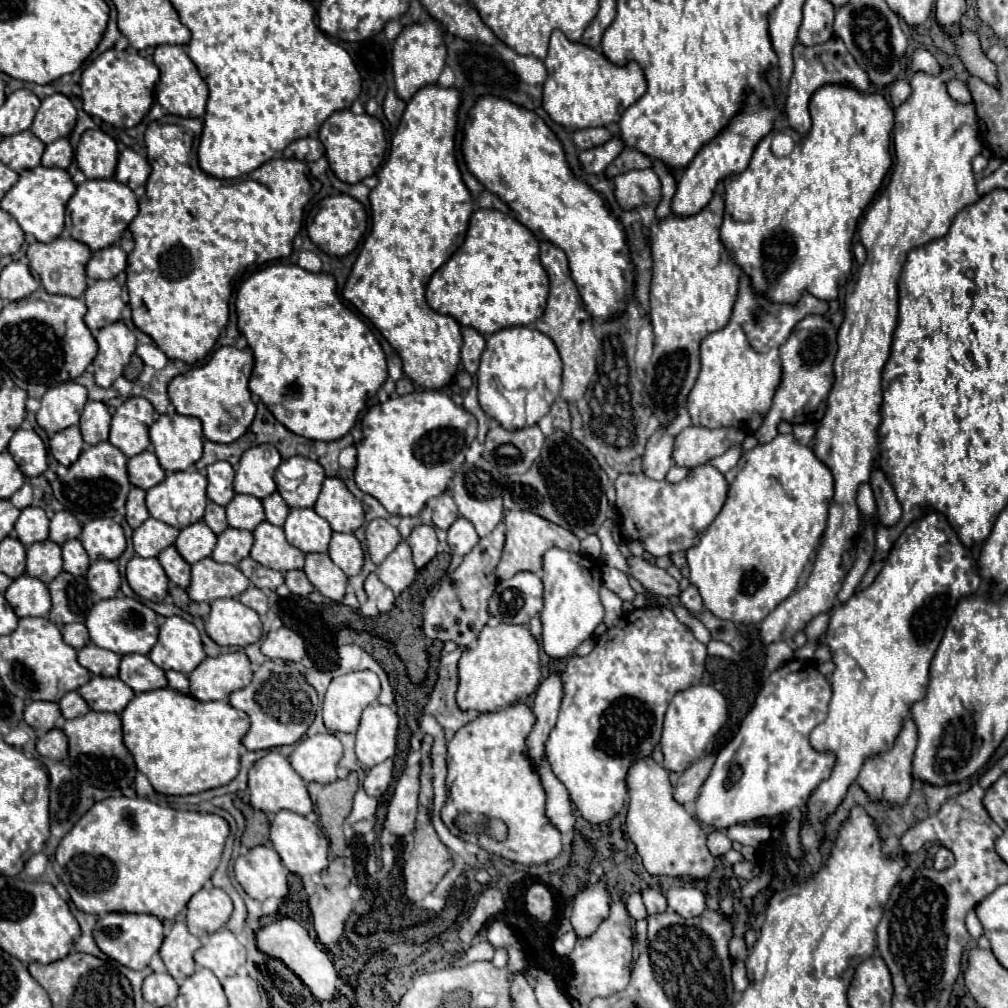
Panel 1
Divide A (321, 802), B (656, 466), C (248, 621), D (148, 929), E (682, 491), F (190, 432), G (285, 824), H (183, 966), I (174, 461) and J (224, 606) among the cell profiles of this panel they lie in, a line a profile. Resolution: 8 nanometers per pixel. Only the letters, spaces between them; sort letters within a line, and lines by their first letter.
A
B
C J
D
E
F I
G
H

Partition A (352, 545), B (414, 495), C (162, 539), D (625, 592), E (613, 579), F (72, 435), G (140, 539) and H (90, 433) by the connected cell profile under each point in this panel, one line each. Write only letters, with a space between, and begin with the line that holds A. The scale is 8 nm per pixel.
A
B
C G
D E
F
H

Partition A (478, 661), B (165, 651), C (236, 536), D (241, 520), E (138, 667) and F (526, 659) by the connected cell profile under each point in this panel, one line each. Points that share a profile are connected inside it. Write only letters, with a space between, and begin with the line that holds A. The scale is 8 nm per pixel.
A F
B
C
D
E

